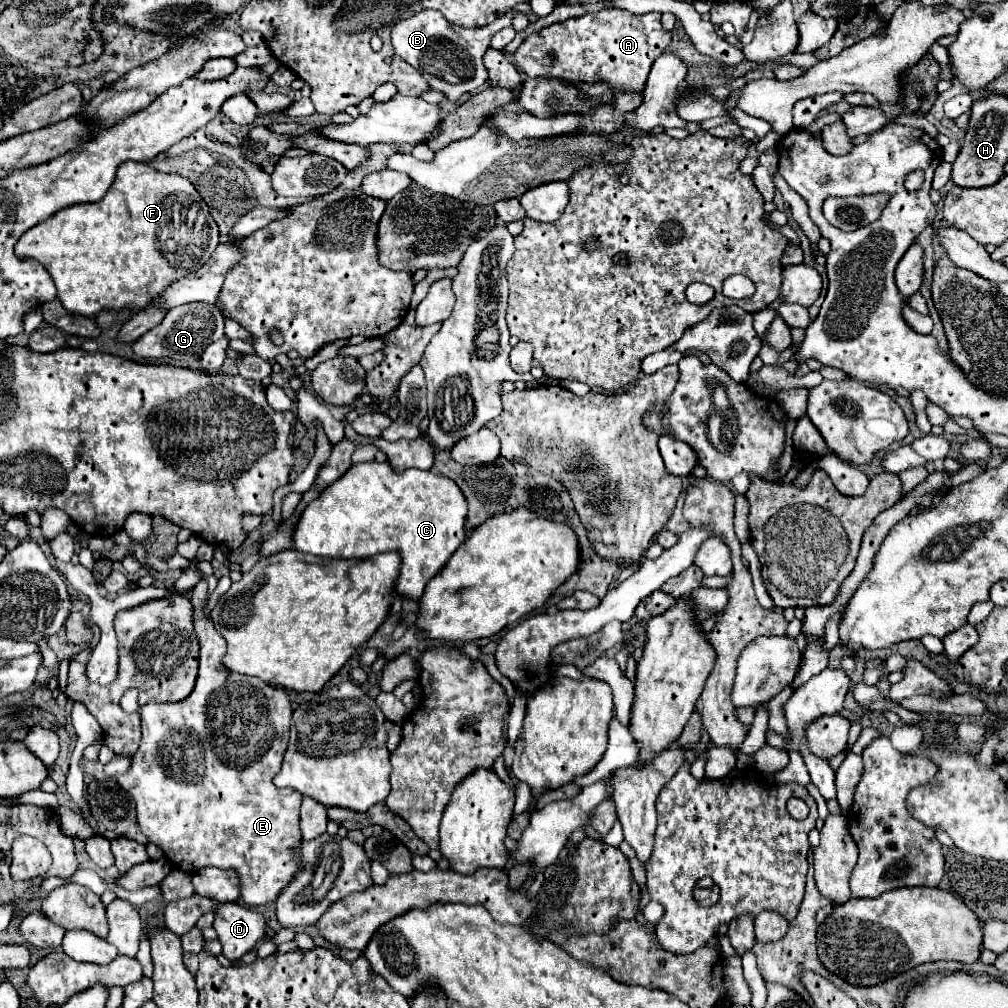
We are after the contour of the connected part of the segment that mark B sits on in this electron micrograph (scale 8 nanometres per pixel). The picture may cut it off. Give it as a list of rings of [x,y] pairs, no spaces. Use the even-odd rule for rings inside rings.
[[[529,2],[517,4],[501,20],[495,20],[493,24],[487,24],[481,28],[459,28],[459,26],[453,26],[451,22],[447,22],[439,10],[421,10],[403,22],[397,22],[391,28],[391,42],[393,42],[395,56],[409,62],[421,74],[425,74],[425,70],[429,70],[429,68],[433,68],[433,70],[471,70],[475,74],[475,70],[485,70],[483,54],[491,48],[491,38],[501,28],[509,26],[515,12],[527,14],[529,22],[537,20],[537,16],[531,12]],[[437,62],[445,62],[445,64],[437,64]]]

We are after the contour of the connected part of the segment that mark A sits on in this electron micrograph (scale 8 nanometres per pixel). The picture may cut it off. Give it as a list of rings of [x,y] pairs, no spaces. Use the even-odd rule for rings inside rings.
[[[605,8],[599,12],[587,12],[577,18],[569,18],[567,22],[557,22],[547,28],[541,28],[539,32],[529,34],[521,46],[517,48],[515,64],[521,66],[525,58],[531,58],[543,66],[543,76],[549,78],[559,78],[565,84],[597,84],[603,82],[609,86],[613,94],[617,92],[643,92],[649,76],[649,68],[653,62],[669,48],[671,44],[671,32],[665,32],[661,28],[661,14],[659,12],[649,12],[649,14],[631,14],[631,12],[621,12],[615,8]]]

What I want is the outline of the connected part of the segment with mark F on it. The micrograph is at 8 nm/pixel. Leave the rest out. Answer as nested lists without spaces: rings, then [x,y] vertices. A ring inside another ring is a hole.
[[[125,162],[117,168],[117,178],[105,198],[93,204],[63,208],[33,226],[15,244],[15,256],[33,258],[45,266],[57,286],[61,304],[69,312],[97,318],[101,312],[145,310],[163,296],[173,282],[201,270],[217,248],[217,238],[219,230],[209,214],[209,206],[187,178],[157,172],[143,162]]]

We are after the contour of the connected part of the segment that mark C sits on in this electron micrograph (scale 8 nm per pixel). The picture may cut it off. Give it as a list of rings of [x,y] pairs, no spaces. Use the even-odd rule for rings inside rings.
[[[363,462],[353,464],[325,494],[307,504],[293,542],[299,552],[339,560],[399,552],[401,570],[395,592],[419,602],[427,578],[433,578],[467,538],[465,520],[467,500],[451,478],[429,470],[397,474],[391,472],[387,462]]]

